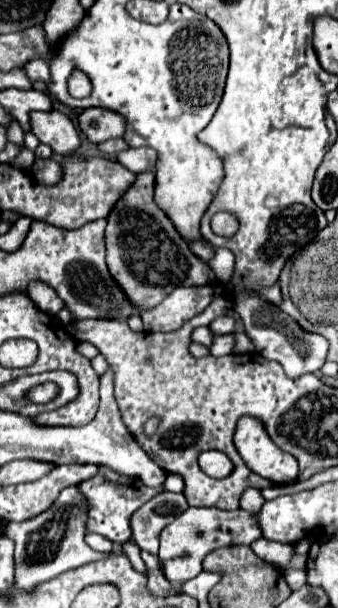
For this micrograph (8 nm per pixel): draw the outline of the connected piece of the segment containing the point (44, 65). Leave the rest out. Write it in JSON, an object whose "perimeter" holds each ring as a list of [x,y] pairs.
{"perimeter":[[[33,58],[23,66],[23,70],[25,70],[25,74],[31,80],[35,90],[41,90],[41,92],[47,90],[47,82],[49,82],[49,62],[47,60]]]}

